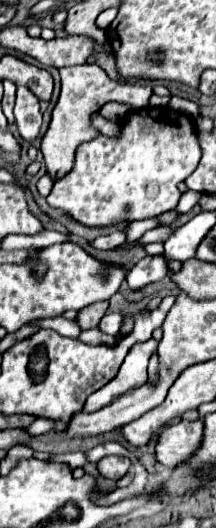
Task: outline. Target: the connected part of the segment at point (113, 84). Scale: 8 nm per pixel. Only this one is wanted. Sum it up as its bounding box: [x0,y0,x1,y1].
[41,63,153,179]

